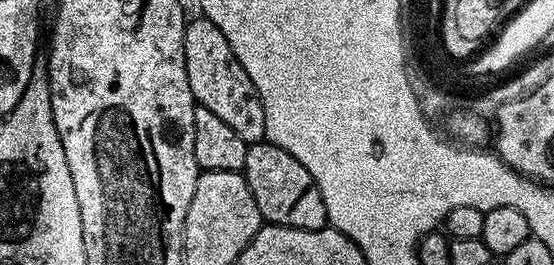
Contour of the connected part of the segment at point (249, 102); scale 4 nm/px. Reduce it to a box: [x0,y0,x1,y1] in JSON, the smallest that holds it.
[184,16,266,145]

